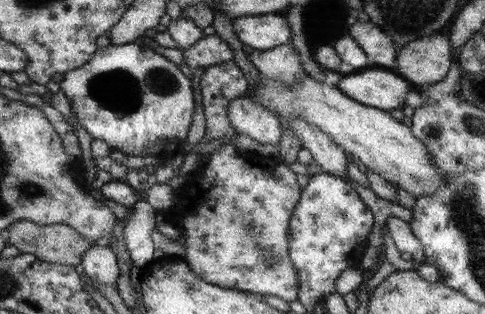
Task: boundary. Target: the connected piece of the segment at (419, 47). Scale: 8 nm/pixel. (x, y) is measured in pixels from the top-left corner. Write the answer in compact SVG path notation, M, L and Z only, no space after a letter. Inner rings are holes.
M441 33L409 42L400 49L395 71L415 86L439 83L455 61L451 39Z

